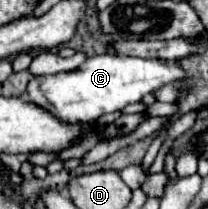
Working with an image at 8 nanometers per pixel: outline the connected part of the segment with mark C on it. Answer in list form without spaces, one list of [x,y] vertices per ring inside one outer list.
[[[94,55],[74,71],[34,77],[24,97],[28,97],[28,101],[36,101],[36,105],[44,105],[48,113],[56,113],[56,117],[64,117],[64,121],[94,121],[104,113],[124,109],[128,103],[138,103],[146,93],[182,77],[184,71],[176,65],[176,61]]]

